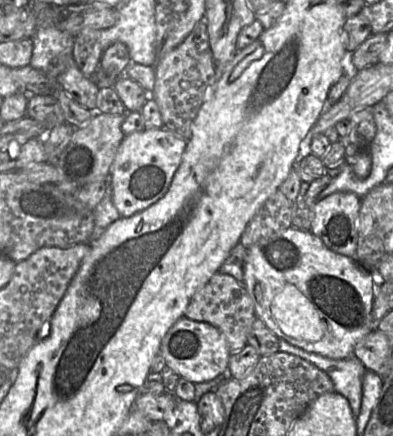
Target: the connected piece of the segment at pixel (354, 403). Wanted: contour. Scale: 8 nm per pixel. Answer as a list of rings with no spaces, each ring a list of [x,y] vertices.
[[[282,339],[279,341],[279,352],[298,356],[326,372],[334,384],[335,392],[347,398],[353,416],[355,418],[359,416],[362,378],[367,371],[359,359],[356,357],[340,360],[326,358],[293,346]]]

